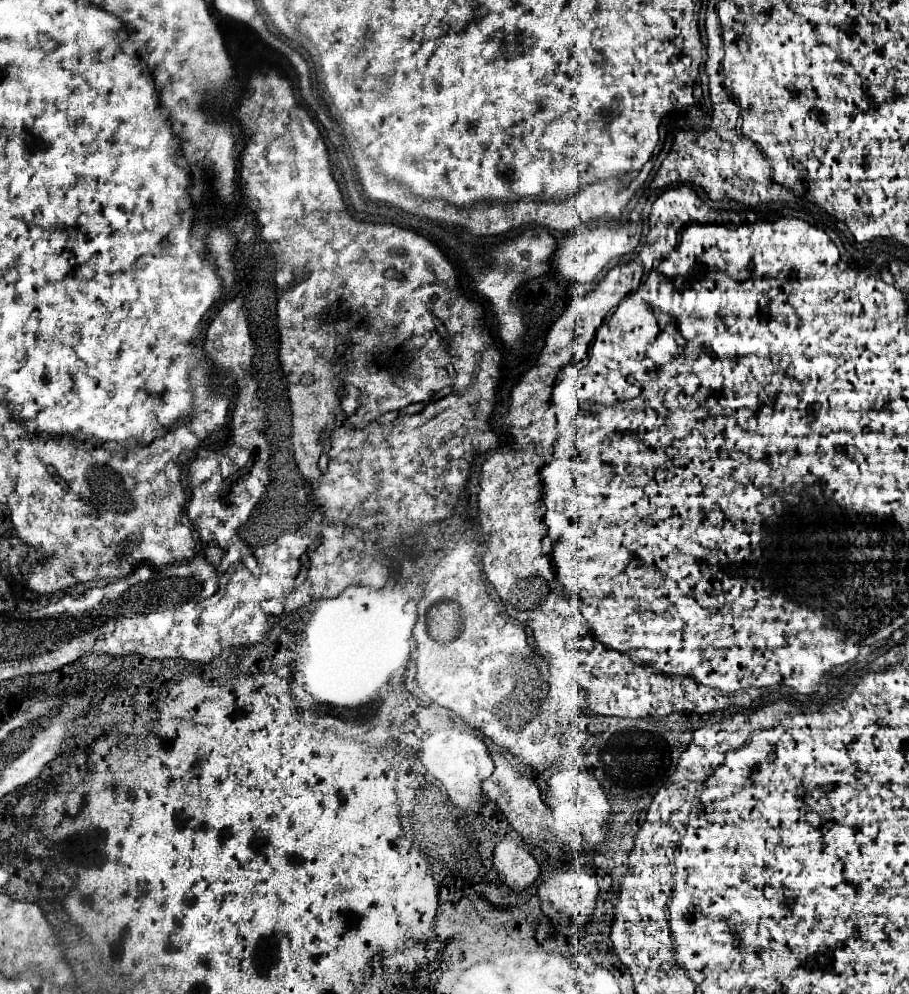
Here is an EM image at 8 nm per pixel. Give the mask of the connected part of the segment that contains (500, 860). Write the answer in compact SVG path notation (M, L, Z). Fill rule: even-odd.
M516 835L506 837L494 849L494 867L502 881L514 889L524 891L536 883L540 877L540 867L536 859L524 849L524 843L516 839Z

